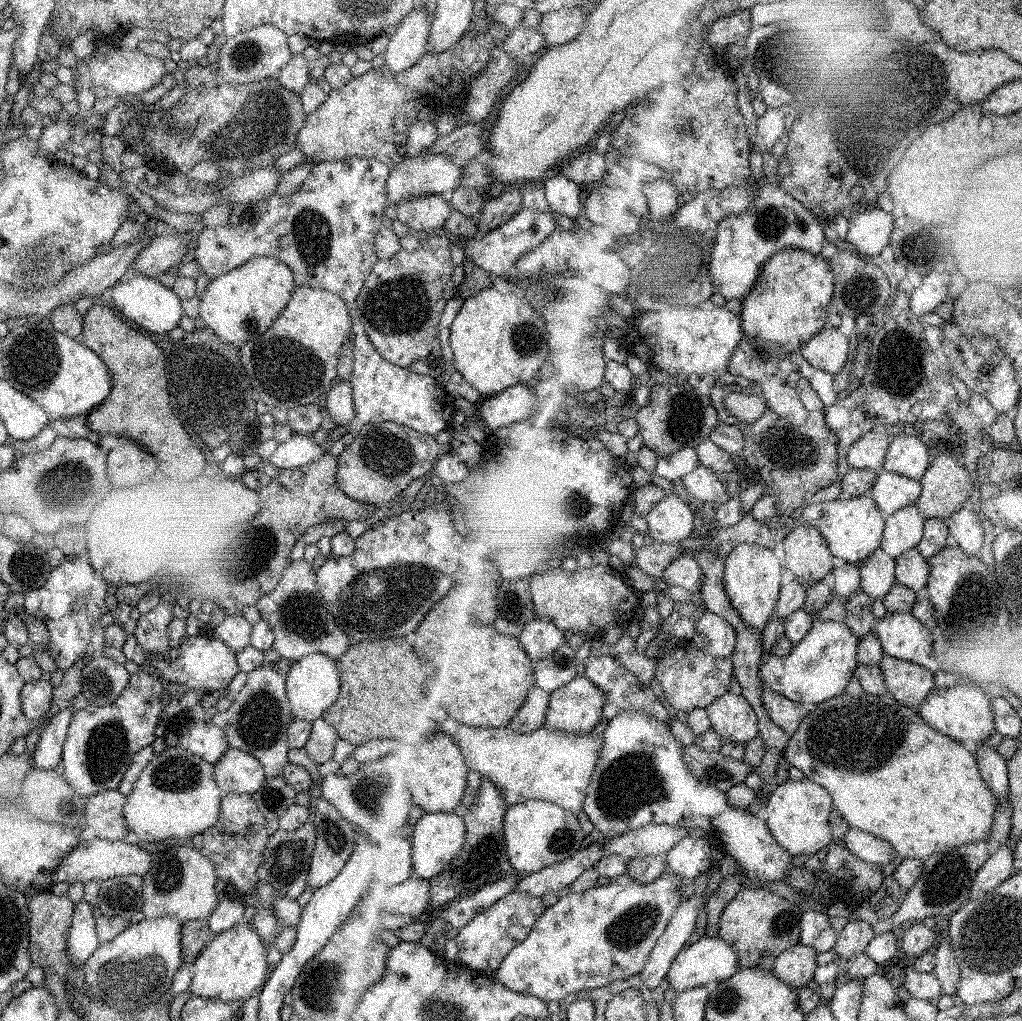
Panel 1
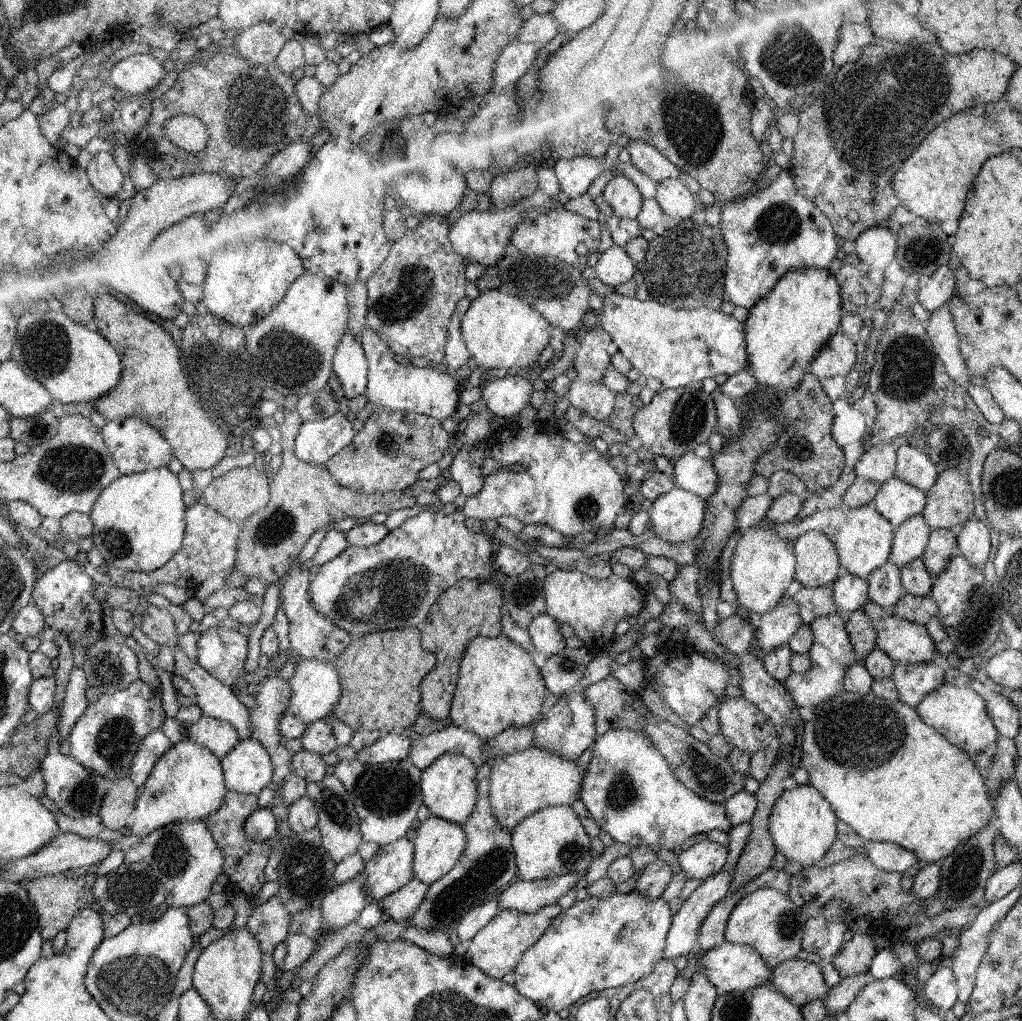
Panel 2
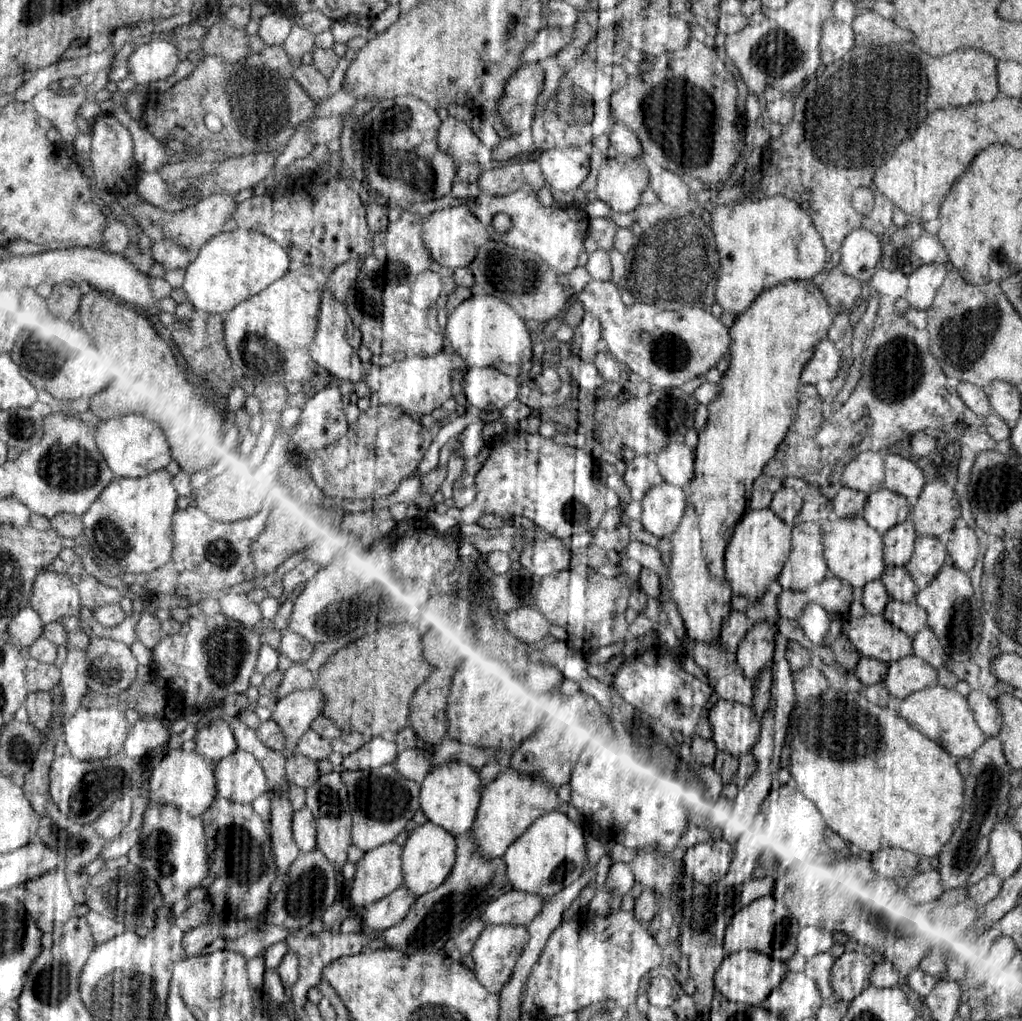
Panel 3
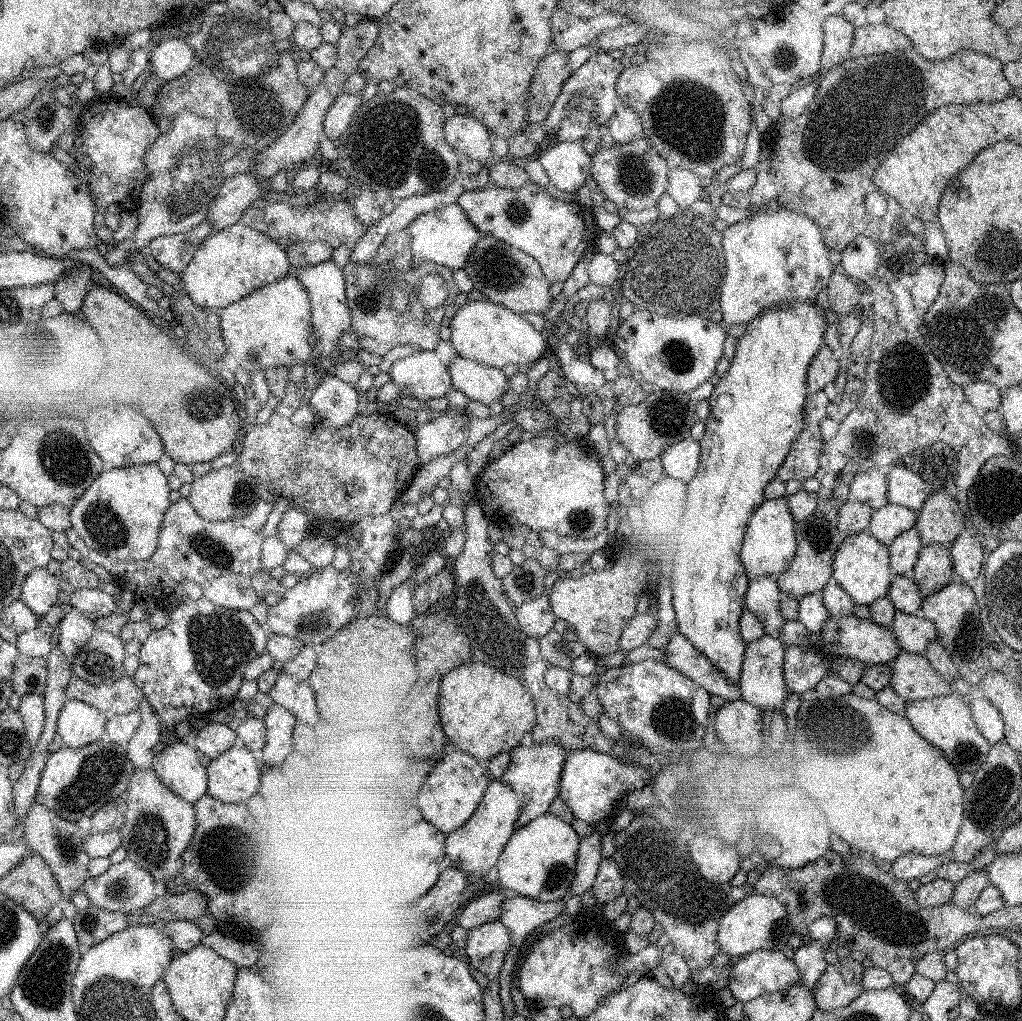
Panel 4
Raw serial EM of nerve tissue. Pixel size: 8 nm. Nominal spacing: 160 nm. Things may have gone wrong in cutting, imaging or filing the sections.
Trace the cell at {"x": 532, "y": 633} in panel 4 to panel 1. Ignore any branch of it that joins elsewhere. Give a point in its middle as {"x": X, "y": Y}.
{"x": 540, "y": 638}

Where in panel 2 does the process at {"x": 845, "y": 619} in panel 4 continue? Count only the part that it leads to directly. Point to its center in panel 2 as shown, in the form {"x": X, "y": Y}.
{"x": 905, "y": 642}

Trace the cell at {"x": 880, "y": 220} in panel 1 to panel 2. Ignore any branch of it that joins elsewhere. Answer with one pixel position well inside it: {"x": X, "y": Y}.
{"x": 876, "y": 247}

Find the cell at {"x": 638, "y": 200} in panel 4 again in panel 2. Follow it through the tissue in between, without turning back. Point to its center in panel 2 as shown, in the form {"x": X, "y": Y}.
{"x": 623, "y": 198}

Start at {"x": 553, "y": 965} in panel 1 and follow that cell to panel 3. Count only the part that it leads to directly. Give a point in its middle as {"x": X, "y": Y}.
{"x": 592, "y": 958}

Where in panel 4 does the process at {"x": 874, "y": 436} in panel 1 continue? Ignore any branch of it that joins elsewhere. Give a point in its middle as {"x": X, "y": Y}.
{"x": 870, "y": 487}

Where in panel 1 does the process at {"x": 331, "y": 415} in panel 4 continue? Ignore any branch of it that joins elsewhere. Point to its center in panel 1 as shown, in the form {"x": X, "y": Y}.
{"x": 300, "y": 450}

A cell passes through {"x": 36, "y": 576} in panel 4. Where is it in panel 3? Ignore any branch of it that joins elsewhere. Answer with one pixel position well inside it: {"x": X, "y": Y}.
{"x": 55, "y": 597}

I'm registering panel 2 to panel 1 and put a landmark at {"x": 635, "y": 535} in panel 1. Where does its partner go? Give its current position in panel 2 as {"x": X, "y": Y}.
{"x": 641, "y": 538}

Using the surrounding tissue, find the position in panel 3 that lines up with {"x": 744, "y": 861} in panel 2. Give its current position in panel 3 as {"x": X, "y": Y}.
{"x": 741, "y": 867}

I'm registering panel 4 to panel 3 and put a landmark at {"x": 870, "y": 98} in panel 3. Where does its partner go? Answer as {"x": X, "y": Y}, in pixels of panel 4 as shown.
{"x": 875, "y": 101}

